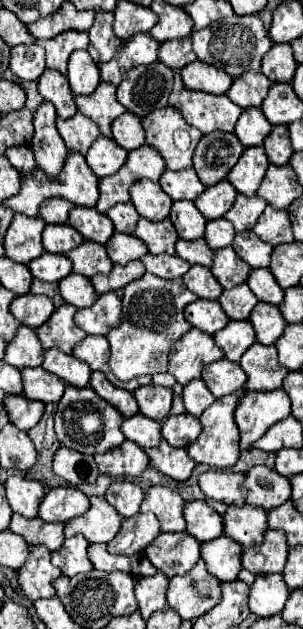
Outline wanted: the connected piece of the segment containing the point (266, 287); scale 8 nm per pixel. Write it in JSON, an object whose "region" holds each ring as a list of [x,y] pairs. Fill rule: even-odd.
{"region":[[[254,268],[246,280],[250,290],[256,294],[260,302],[268,304],[280,304],[284,298],[284,290],[278,286],[274,274],[268,268]]]}

